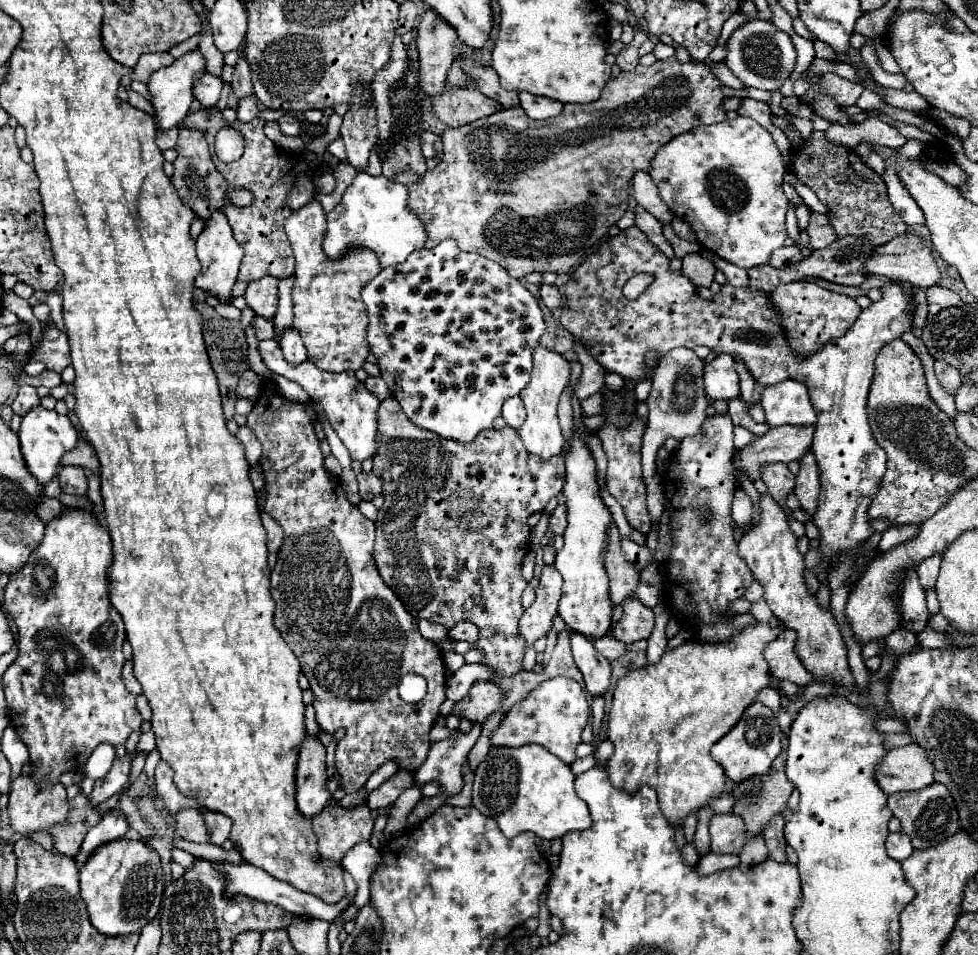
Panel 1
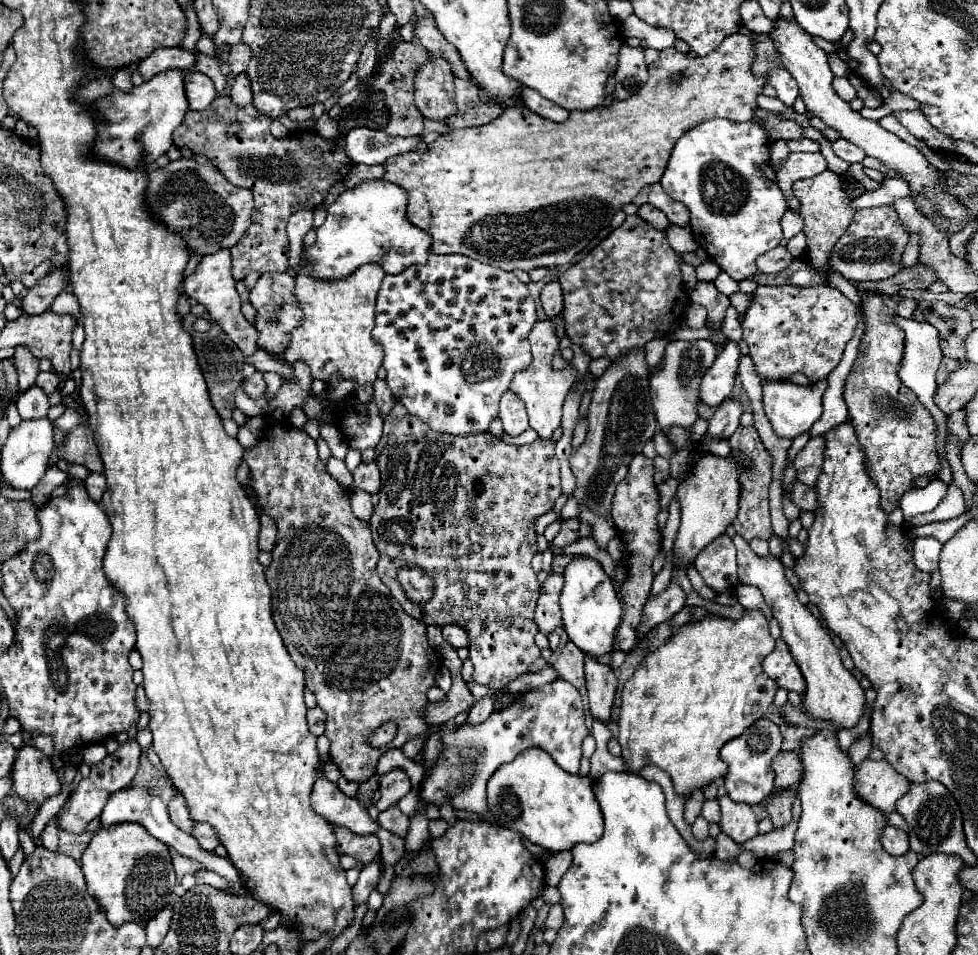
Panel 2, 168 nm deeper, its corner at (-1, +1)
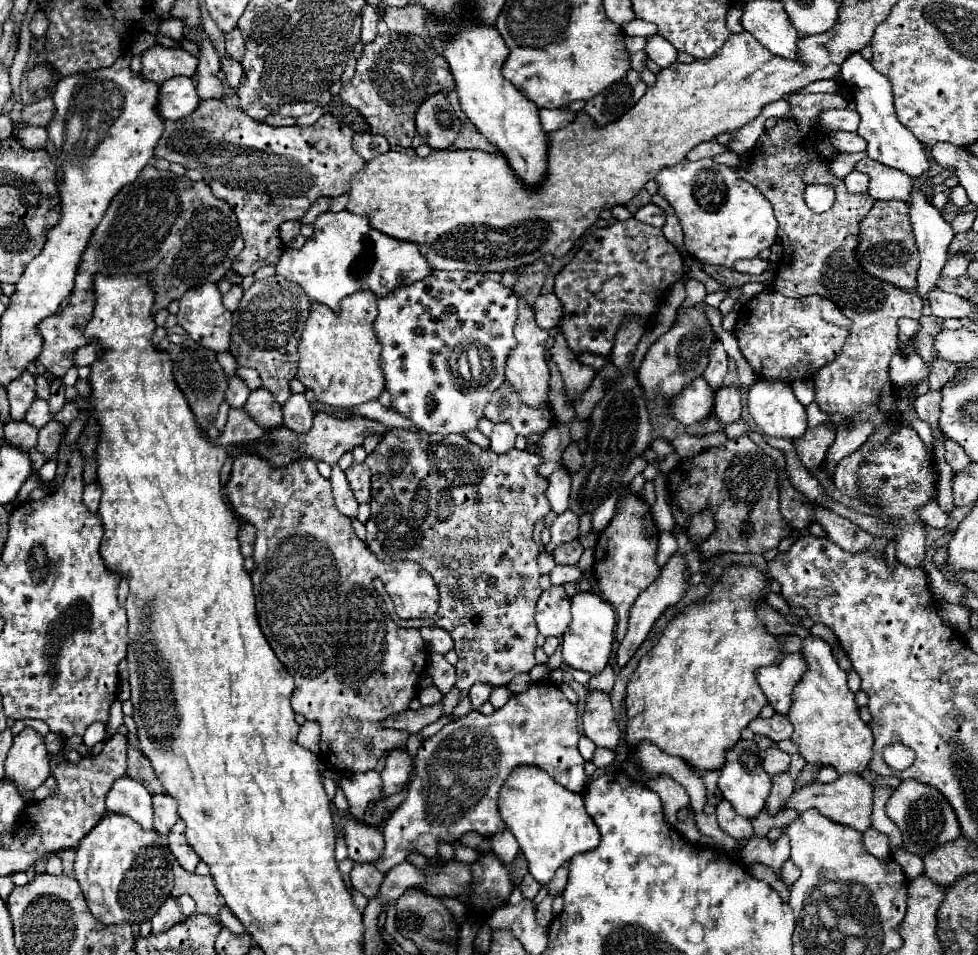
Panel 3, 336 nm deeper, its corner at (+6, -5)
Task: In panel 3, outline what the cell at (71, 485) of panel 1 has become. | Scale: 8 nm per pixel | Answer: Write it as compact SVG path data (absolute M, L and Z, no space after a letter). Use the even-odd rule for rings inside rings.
M92 482L92 484L86 484L84 488L84 506L90 510L90 512L96 512L98 510L98 504L100 504L100 484L98 482Z

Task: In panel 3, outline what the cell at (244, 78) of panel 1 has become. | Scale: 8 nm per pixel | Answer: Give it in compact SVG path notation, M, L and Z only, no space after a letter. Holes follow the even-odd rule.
M234 28L232 32L226 34L226 52L228 52L228 56L232 56L236 60L242 60L242 56L244 56L244 38L242 38L238 28Z

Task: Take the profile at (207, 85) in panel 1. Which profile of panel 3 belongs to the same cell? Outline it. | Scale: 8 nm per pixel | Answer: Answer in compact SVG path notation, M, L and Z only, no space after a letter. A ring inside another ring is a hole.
M176 76L160 86L160 118L164 120L180 120L192 114L198 102L200 98L190 78Z

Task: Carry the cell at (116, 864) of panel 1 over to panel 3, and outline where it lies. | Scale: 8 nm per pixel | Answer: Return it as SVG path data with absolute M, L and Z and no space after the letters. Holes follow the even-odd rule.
M106 814L100 824L80 840L74 872L88 908L104 924L120 924L126 920L142 924L150 920L170 898L174 886L170 850L158 846L158 836L144 838L144 828L120 814Z

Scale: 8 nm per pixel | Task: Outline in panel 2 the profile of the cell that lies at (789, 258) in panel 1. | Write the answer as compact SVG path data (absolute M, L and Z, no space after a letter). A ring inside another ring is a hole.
M777 246L757 258L757 268L763 274L779 274L787 266L791 266L791 262L793 262L793 254L785 246Z

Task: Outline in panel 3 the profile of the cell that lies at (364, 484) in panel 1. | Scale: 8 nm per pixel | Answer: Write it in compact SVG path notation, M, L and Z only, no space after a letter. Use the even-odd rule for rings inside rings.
M352 462L352 466L346 470L346 480L350 484L350 490L354 492L354 498L362 502L370 502L370 468L366 464Z

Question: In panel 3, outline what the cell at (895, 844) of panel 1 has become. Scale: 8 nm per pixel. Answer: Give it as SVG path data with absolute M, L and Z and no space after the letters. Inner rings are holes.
M868 828L868 832L862 834L862 842L864 842L864 848L868 850L868 854L876 856L878 860L888 860L890 858L888 838L884 834L880 834L878 830Z

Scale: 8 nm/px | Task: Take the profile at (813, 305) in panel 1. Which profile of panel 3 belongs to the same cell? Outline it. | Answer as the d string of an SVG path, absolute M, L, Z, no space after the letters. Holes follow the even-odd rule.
M764 290L740 308L734 334L758 378L792 384L794 380L814 378L822 366L840 354L850 334L850 320L828 298L786 298L774 290Z

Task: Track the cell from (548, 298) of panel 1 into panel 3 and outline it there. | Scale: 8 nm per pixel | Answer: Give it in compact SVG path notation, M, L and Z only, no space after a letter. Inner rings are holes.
M546 294L538 296L534 302L534 312L536 312L536 324L544 330L552 330L558 326L560 316L562 316L562 304L556 298L556 294Z

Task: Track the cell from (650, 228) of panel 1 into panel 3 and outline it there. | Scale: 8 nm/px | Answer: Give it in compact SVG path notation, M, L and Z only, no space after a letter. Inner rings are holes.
M646 204L646 206L642 206L642 208L634 214L634 218L640 220L640 222L646 222L646 224L650 224L650 226L656 226L656 228L662 228L664 222L666 222L664 210L658 208L656 204Z

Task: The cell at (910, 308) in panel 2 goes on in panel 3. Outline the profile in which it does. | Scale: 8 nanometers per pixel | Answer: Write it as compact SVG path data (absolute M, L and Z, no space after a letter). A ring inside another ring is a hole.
M900 318L898 320L899 327L899 348L902 350L905 347L906 342L915 336L920 328L918 320L910 318Z

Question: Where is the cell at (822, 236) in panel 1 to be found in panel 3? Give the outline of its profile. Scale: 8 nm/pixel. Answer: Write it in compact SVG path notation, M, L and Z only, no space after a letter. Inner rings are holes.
M792 94L792 96L788 96L788 104L790 104L790 112L786 116L780 116L778 124L770 130L764 130L764 134L758 138L758 142L752 148L752 154L748 158L748 170L742 172L742 168L736 166L736 172L740 174L740 178L744 178L752 186L756 186L774 206L774 216L778 220L778 236L780 236L782 248L784 248L782 258L778 262L776 278L774 278L774 290L784 294L784 296L790 296L790 298L820 294L820 296L832 300L852 320L852 330L850 330L850 336L848 336L840 356L836 356L836 360L832 360L832 364L826 364L824 368L820 368L820 372L814 376L814 384L816 384L816 404L822 412L826 412L826 414L840 412L848 418L848 422L866 422L868 420L876 426L876 432L868 438L868 442L864 446L860 446L860 450L856 450L854 454L840 460L836 466L836 474L834 474L836 488L842 494L858 498L860 492L858 492L856 470L860 468L866 452L872 446L886 442L888 434L892 434L898 426L898 422L896 422L896 390L892 388L892 382L888 378L888 364L898 350L898 324L896 322L902 316L918 320L922 316L922 300L920 300L920 296L916 296L908 290L900 290L894 284L886 284L884 280L876 280L874 276L868 276L868 272L864 272L864 268L860 268L860 262L856 258L856 248L860 242L860 220L864 220L864 216L870 212L874 198L868 192L862 192L862 194L848 192L844 186L844 180L836 178L832 172L828 172L828 164L832 160L824 158L818 152L818 142L820 142L822 134L814 128L820 112L824 112L828 108L846 108L848 106L846 100L838 94ZM808 184L834 184L836 202L828 212L816 214L806 206L804 188Z

